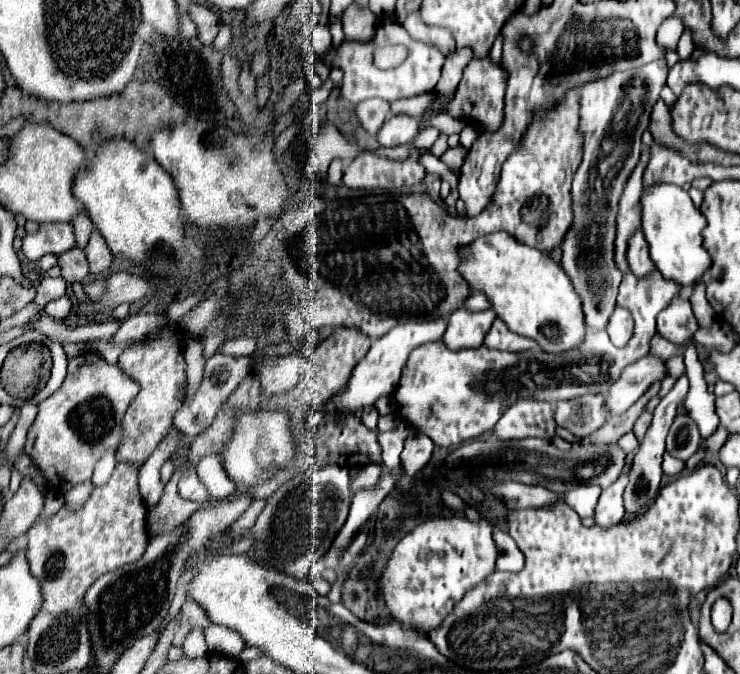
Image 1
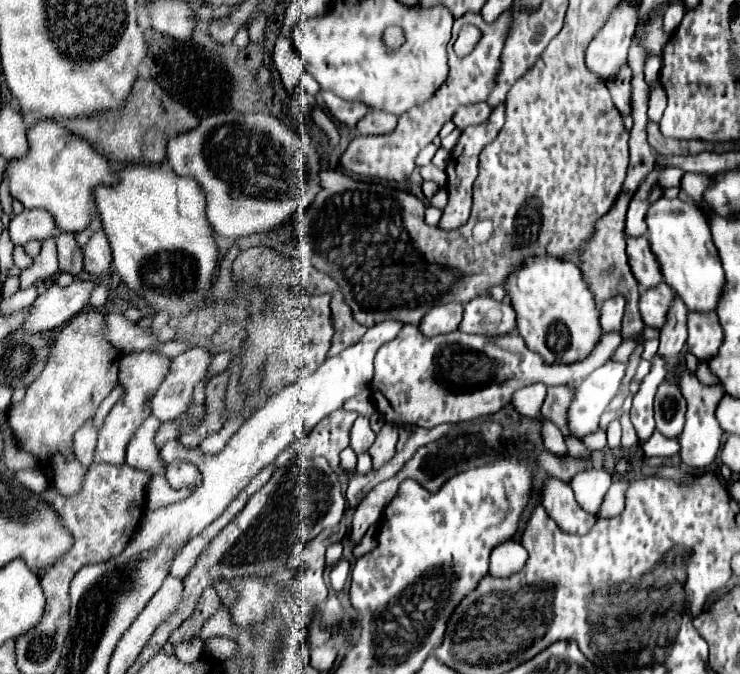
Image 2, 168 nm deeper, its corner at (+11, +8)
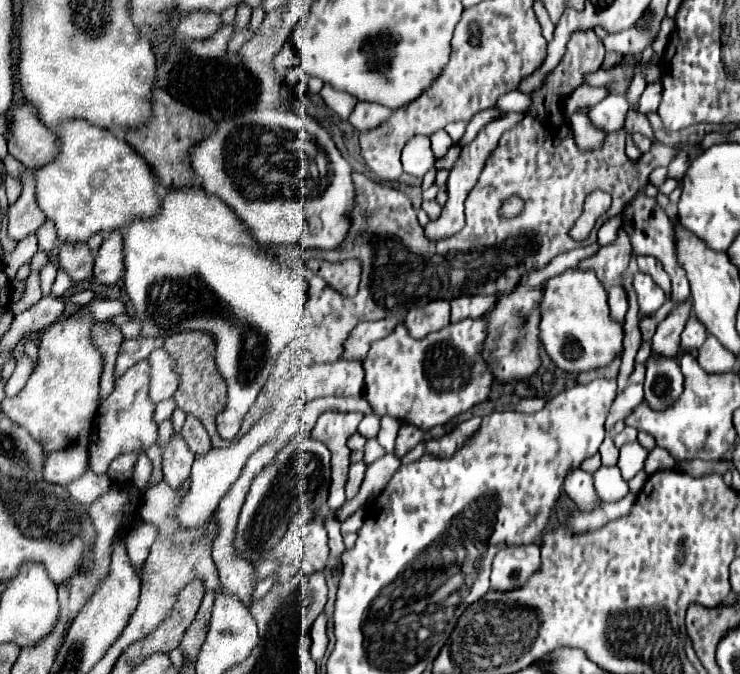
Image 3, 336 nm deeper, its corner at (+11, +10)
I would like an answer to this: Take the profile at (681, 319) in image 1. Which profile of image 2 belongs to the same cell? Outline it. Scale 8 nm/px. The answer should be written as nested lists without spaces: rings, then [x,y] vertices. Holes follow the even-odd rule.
[[[666,282],[648,288],[640,298],[640,314],[644,324],[660,330],[660,326],[664,326],[664,318],[668,316],[672,300],[674,300],[674,290]]]

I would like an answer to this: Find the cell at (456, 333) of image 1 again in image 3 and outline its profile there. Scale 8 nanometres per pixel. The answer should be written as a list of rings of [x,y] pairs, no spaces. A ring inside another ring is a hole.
[[[432,300],[422,308],[412,308],[408,312],[404,326],[414,338],[424,338],[430,332],[436,332],[450,324],[450,304],[448,300]]]

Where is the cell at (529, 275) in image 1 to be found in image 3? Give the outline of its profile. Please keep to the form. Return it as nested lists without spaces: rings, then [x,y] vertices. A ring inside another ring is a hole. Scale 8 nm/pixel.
[[[566,270],[544,282],[546,294],[542,300],[542,322],[540,338],[558,368],[564,372],[584,372],[592,368],[608,366],[612,360],[622,356],[624,330],[622,324],[612,320],[608,308],[608,294],[588,270]]]

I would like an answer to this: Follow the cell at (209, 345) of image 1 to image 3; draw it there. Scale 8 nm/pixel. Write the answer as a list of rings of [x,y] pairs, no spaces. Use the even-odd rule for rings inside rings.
[[[134,338],[134,340],[124,340],[122,348],[118,352],[118,360],[116,360],[116,372],[114,376],[124,374],[130,366],[134,366],[136,362],[144,360],[150,356],[152,350],[162,348],[164,338]]]

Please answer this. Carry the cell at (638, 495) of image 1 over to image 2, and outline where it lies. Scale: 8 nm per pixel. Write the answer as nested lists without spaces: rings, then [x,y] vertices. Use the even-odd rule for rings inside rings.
[[[676,296],[674,302],[672,302],[672,308],[668,312],[668,320],[662,326],[662,330],[660,330],[658,356],[666,360],[668,374],[674,372],[676,362],[680,358],[680,350],[686,344],[686,312],[688,312],[688,308]]]

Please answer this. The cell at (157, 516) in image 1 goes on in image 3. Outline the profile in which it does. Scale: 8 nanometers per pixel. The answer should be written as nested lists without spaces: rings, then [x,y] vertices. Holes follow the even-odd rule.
[[[174,432],[162,450],[164,482],[170,488],[180,488],[182,482],[190,476],[192,462],[194,462],[194,454],[184,444],[184,438],[178,432]]]

